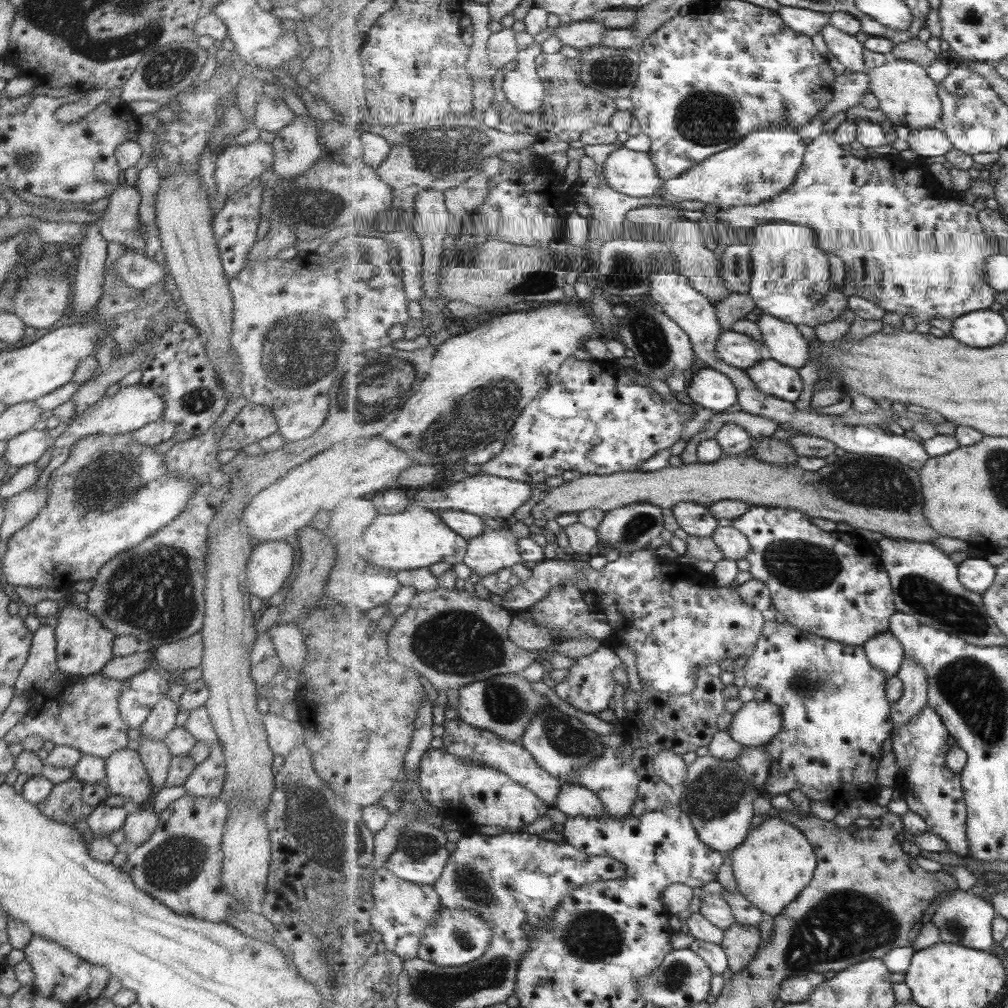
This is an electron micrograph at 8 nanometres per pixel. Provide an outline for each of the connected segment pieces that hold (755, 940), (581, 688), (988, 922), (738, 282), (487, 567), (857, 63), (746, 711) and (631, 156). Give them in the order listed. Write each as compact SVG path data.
M735 922L726 928L720 945L727 953L731 972L737 974L740 970L746 970L763 942L762 930L758 926L745 926Z
M600 646L596 651L588 656L583 656L574 660L575 664L568 670L568 675L562 683L556 685L553 690L559 698L568 702L583 712L595 714L609 708L611 700L614 700L617 682L613 679L613 670L621 667L621 658L607 646Z
M955 889L949 896L943 896L936 904L936 909L930 922L937 925L943 943L960 944L967 948L976 948L990 952L995 944L993 923L995 915L994 905L985 902L983 898L975 896L965 890Z
M747 230L747 243L727 246L720 260L720 278L730 293L748 294L753 281L754 264L752 257L751 230Z
M508 528L485 529L483 534L469 539L464 563L485 578L502 568L524 562L519 539Z
M827 23L821 32L829 55L839 68L847 68L852 73L858 74L867 70L865 62L864 44L855 36L839 30L831 23Z
M754 699L733 714L728 731L739 744L751 747L770 743L783 727L780 706Z
M621 147L604 162L604 179L611 189L635 198L651 198L663 192L665 181L659 177L648 153Z

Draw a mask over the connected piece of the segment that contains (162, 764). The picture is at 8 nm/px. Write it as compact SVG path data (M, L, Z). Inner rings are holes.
M140 735L137 754L147 771L148 781L155 788L162 788L172 758L163 740L152 740Z

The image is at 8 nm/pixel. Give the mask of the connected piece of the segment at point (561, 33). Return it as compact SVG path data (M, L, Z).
M589 19L588 21L579 21L573 24L560 23L551 34L557 35L563 44L585 52L594 46L601 45L606 30L609 29L602 22Z

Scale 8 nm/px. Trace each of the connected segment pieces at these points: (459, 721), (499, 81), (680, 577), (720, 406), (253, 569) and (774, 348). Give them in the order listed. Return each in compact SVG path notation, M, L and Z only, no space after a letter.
M457 718L452 721L446 721L443 724L443 750L463 758L467 762L477 762L477 764L489 765L491 768L501 769L506 772L513 780L531 789L545 804L551 807L556 806L559 793L562 791L563 782L554 777L549 771L539 767L537 761L531 752L524 748L524 745L517 742L505 740L497 736L494 732L475 728L472 724L467 724L462 718Z
M543 51L536 58L539 76L544 82L546 95L541 110L533 113L521 113L520 110L506 97L504 91L504 77L509 71L516 67L511 62L496 74L493 87L495 88L495 99L491 107L500 115L503 125L509 125L511 130L533 134L533 136L550 135L568 143L580 140L583 134L595 125L609 125L615 116L617 104L614 98L607 96L604 92L590 87L582 81L582 58L565 56L561 51L546 53Z
M653 542L649 548L651 549L645 548L630 552L629 555L620 554L617 560L608 562L600 570L598 588L594 592L600 598L599 611L607 616L606 622L613 628L614 634L621 641L621 646L625 646L625 648L633 652L640 680L642 682L649 682L651 688L655 688L660 694L685 696L691 694L691 692L695 692L695 686L697 686L696 670L699 667L706 667L708 664L717 664L721 667L723 662L742 659L749 648L753 648L753 646L755 648L757 642L759 642L759 635L763 632L765 618L763 618L763 614L761 614L759 609L743 600L743 597L739 594L738 587L732 585L725 587L718 586L715 576L697 572L692 566L689 567L676 562L676 558L679 555L669 546L655 546L655 542Z
M709 366L692 375L686 392L697 406L717 413L738 402L738 388L731 377Z
M265 541L255 544L251 549L246 562L245 580L246 589L249 595L258 596L260 599L269 598L275 592L281 590L283 581L293 568L294 549L287 541Z
M765 312L758 317L756 324L763 333L768 356L796 369L809 362L809 342L797 330L796 324Z

